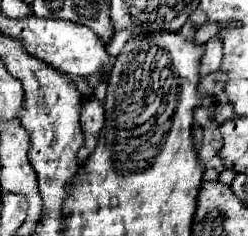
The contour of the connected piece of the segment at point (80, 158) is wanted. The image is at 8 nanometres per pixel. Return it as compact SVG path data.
M91 96L83 102L81 106L81 130L83 130L83 146L77 152L77 162L85 162L85 158L95 150L95 144L99 140L99 132L103 128L103 120L105 120L105 112L103 112L103 104Z

